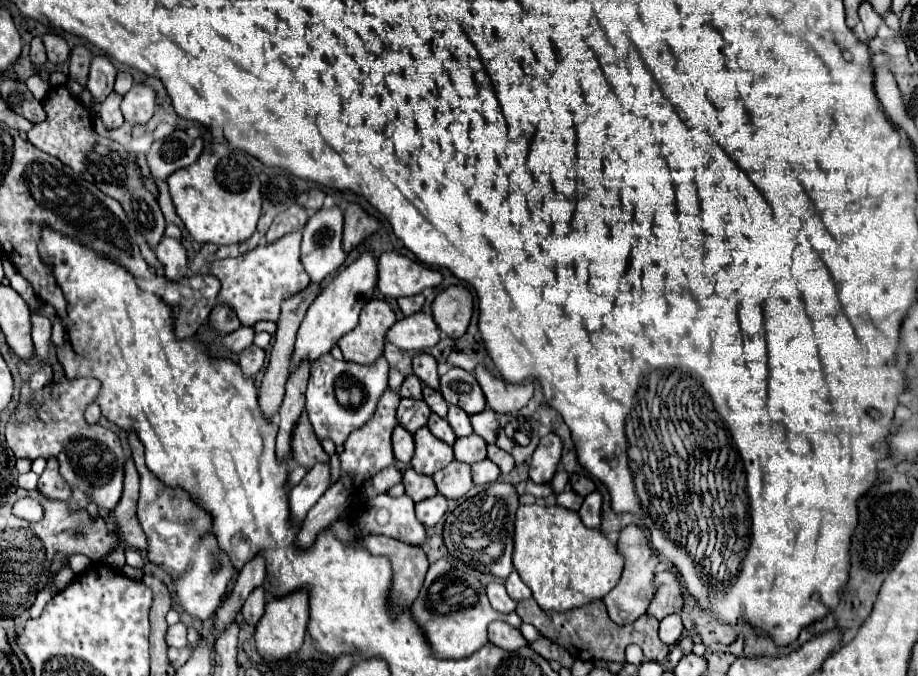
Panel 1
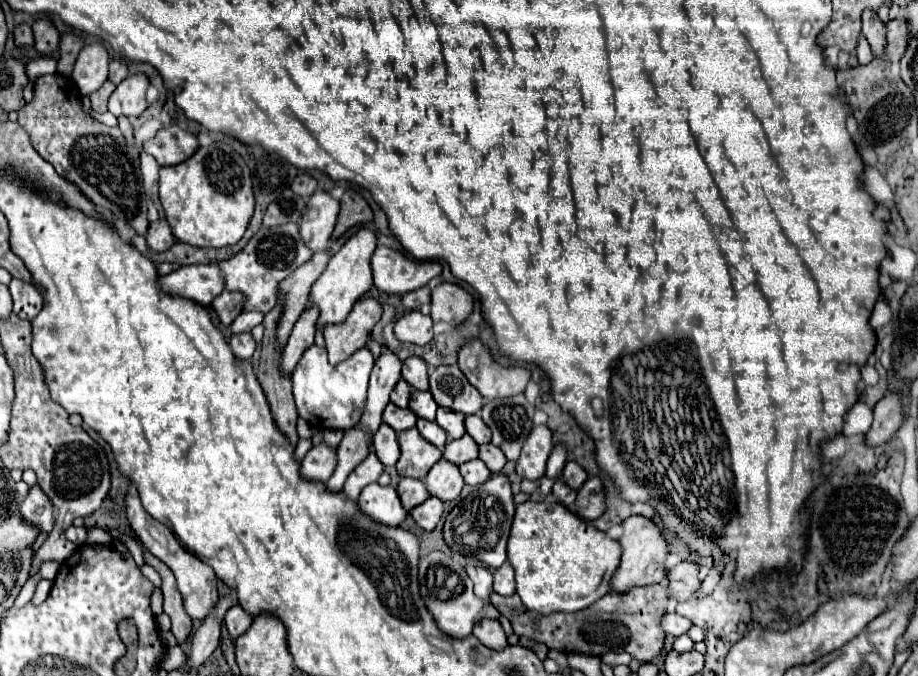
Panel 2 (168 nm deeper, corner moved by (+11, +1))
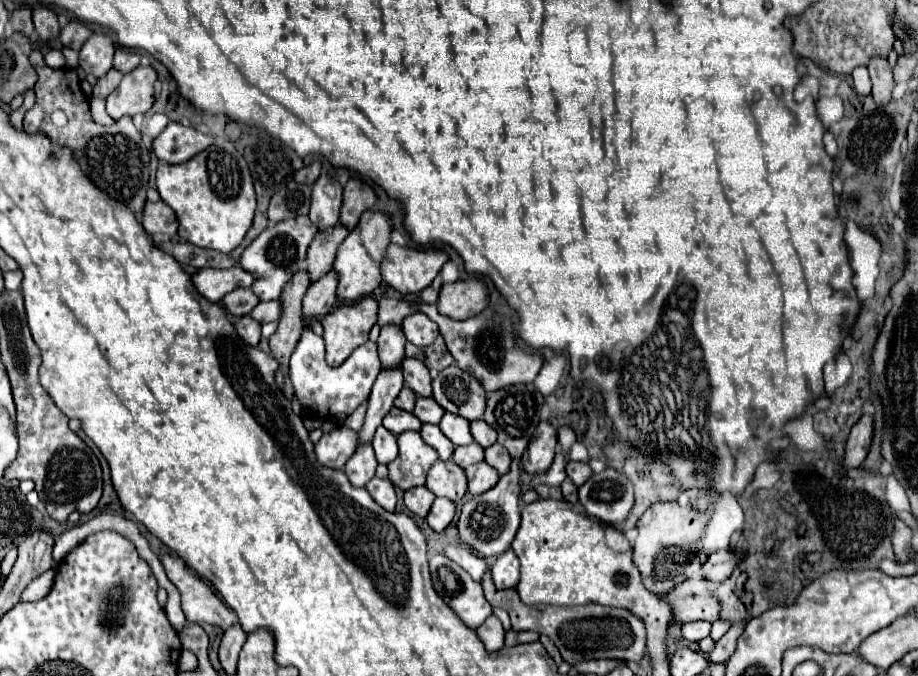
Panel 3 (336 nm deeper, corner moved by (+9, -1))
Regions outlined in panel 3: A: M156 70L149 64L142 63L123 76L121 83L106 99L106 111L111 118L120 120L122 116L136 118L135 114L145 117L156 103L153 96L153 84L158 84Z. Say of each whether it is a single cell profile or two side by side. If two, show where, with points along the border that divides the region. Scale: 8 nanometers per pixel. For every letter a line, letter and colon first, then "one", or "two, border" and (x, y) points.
A: one

